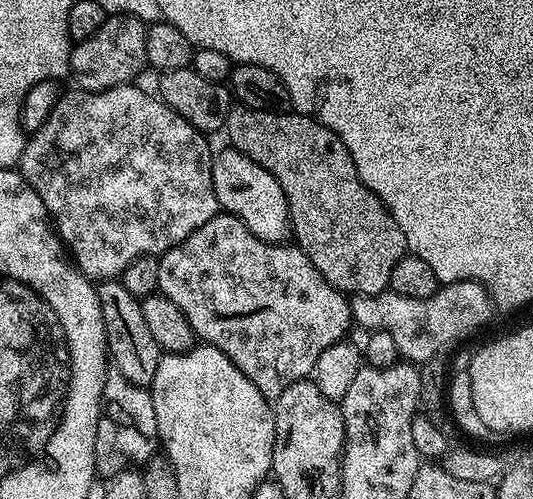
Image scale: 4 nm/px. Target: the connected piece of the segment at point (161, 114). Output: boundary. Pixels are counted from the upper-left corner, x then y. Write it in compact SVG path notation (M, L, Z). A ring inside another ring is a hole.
M126 84L106 90L72 89L50 108L45 123L34 134L28 135L25 151L21 154L19 172L27 180L27 184L31 184L35 192L39 192L39 200L43 200L50 219L55 223L55 229L77 269L90 280L117 280L137 258L164 254L166 250L178 246L184 238L191 236L195 228L203 228L207 220L211 220L219 213L213 187L214 151L209 150L209 142L205 139L208 137L202 131L196 130L191 123L183 120L183 116L179 116L179 112L175 112L167 103L162 102L156 93L148 94L147 91L140 90L137 84Z

